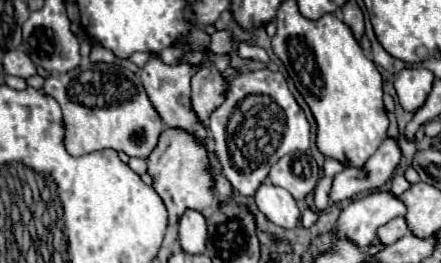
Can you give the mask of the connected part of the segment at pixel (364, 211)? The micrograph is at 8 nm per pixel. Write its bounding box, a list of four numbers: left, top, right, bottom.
[335,191,407,247]

